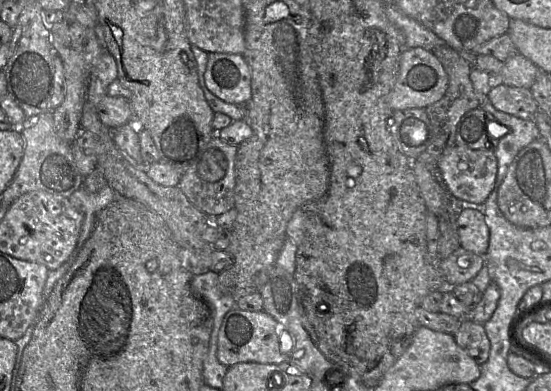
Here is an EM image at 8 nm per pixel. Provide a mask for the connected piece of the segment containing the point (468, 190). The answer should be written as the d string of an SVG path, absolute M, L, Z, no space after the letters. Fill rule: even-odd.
M453 145L440 156L438 175L448 192L462 204L482 205L492 192L497 173L497 160L492 149L473 150Z

